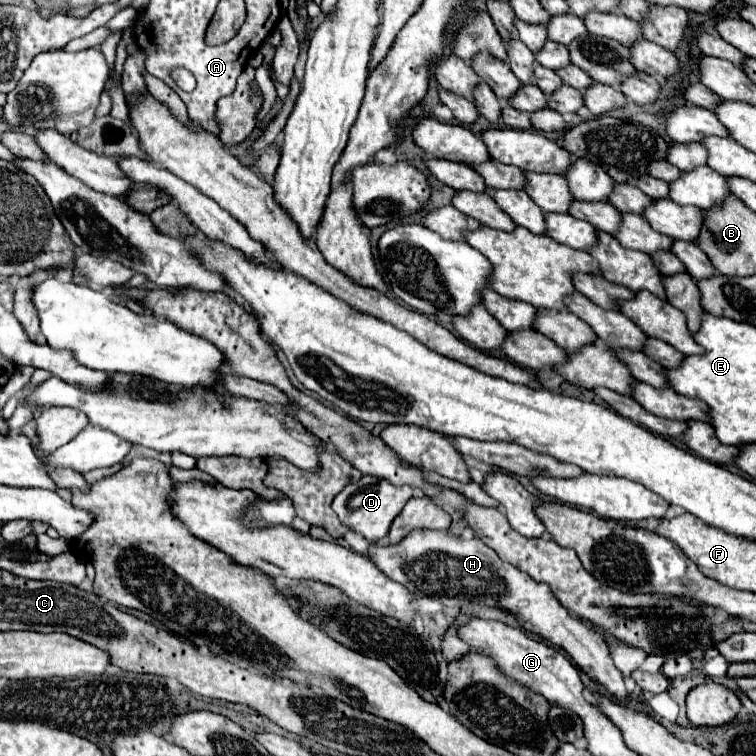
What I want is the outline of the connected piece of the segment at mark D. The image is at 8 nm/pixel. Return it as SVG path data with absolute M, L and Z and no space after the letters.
M364 475L360 481L344 487L334 503L332 509L336 511L336 515L340 517L340 521L348 527L352 527L352 531L362 533L368 541L378 543L380 539L384 539L384 535L388 535L392 521L396 519L396 515L402 511L402 507L406 505L406 501L414 495L410 485L392 485L386 479L378 479L374 475Z

